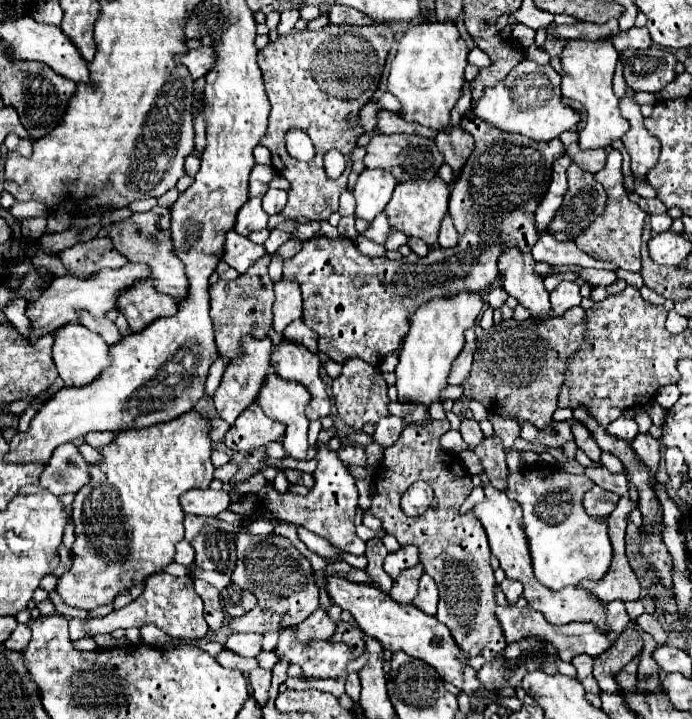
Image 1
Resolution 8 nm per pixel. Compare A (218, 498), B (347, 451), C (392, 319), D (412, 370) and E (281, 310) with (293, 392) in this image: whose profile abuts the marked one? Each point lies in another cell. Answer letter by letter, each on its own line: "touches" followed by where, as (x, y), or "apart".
A: apart
B: apart
C: apart
D: apart
E: apart

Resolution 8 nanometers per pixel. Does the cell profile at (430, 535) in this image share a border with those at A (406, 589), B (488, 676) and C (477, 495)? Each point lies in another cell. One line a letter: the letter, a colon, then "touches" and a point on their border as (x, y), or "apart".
A: touches (422, 566)
B: touches (492, 659)
C: touches (465, 500)

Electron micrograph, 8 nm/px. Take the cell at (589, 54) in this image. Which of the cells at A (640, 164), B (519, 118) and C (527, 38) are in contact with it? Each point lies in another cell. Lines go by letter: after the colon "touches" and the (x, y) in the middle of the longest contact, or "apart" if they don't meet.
A: touches (624, 118)
B: touches (560, 85)
C: apart

